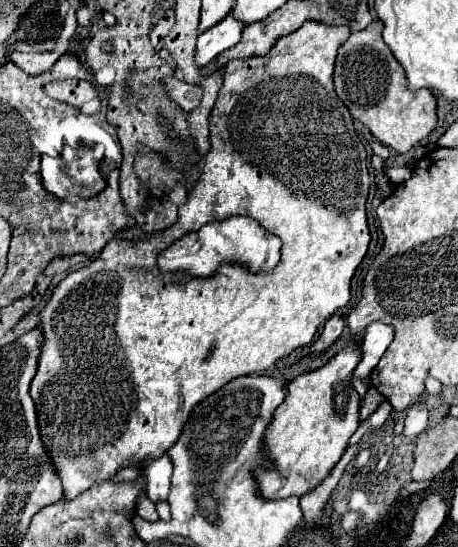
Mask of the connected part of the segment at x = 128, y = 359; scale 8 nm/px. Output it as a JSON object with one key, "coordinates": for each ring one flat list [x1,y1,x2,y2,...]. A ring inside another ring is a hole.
{"coordinates":[[305,21,297,31,283,35,279,41,275,41,273,49,267,55,229,61,225,65,223,89,219,91,217,103,209,115,211,149,205,155,205,165,201,169,201,177,199,177,197,187,189,193,187,203,183,207,179,207,179,221,173,227,165,229,165,233,151,237,151,241,143,241,137,245,133,245,131,241,125,241,125,239,109,241,107,247,101,251,101,255,89,267,71,271,53,289,49,301,39,311,37,327,41,329,43,343,41,343,37,373,31,381,31,397,33,397,35,407,37,407,41,443,53,461,57,477,63,483,63,499,69,501,69,499,77,497,81,491,89,489,91,485,113,479,121,469,125,469,129,465,141,469,141,465,147,459,165,455,169,451,169,447,173,445,173,441,177,441,181,437,181,431,183,431,183,427,185,427,195,405,199,405,205,397,213,395,215,391,219,391,229,381,237,379,239,375,261,373,261,371,269,369,271,365,275,365,275,361,279,361,281,357,287,357,297,347,309,345,313,341,317,329,327,321,327,317,331,317,337,309,347,305,347,301,351,299,351,295,349,295,351,277,353,277,355,269,359,267,359,263,363,261,367,247,369,247,369,241,371,241,369,227,367,227,367,215,365,215,365,203,367,203,371,179,369,179,369,171,367,171,365,147,363,147,359,135,355,133,353,119,351,119,347,107,337,97,335,87,333,87,335,53,349,35,351,35,351,29,347,25,335,27,335,25,321,25,317,21],[329,139,333,139,335,149,329,149],[329,175,333,175,333,177,337,175,337,181,329,181],[233,215,247,215,247,217,259,221,267,231,281,237,281,241,283,241,281,261,273,273,253,275,253,273,245,273,243,269,239,269,235,265,223,265,217,271,217,275,213,275,209,279,195,279,195,277,189,279,189,275,169,275,169,273,163,275,163,273,159,273,155,257,161,249,165,249,175,239,183,237,185,233,201,229,205,223,211,223,217,217,233,217]]}

